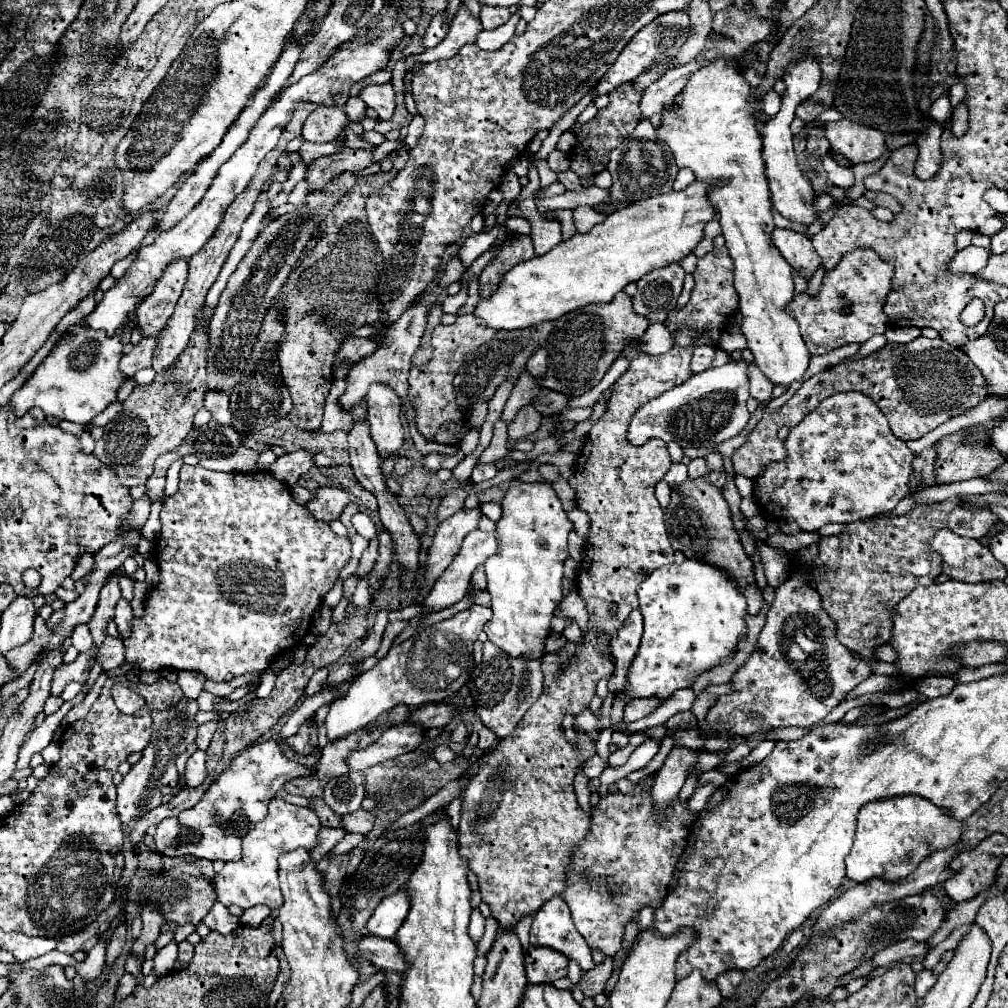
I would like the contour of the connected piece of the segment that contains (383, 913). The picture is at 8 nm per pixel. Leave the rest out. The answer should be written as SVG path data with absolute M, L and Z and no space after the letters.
M400 889L398 893L392 893L376 907L374 915L366 923L366 929L370 931L370 935L394 939L396 931L406 919L406 913L410 911L408 907L410 907L410 899L406 897L404 889Z

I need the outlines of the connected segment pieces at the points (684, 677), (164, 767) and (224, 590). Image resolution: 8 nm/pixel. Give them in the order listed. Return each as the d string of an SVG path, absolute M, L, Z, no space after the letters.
M684 561L682 565L666 565L650 573L642 585L638 585L640 597L640 611L644 617L644 635L638 653L634 655L628 675L626 687L622 691L626 703L634 699L648 699L656 697L662 705L670 699L678 689L692 687L694 679L704 671L720 665L722 659L732 655L738 649L740 639L746 637L746 599L738 591L738 587L726 577L720 569L710 567L700 561Z
M182 699L176 707L168 711L158 711L154 715L154 731L152 731L152 741L150 745L142 751L140 763L132 767L128 775L124 775L122 783L118 785L118 799L116 799L116 809L122 825L128 825L134 817L146 815L150 809L158 807L162 803L162 793L160 787L178 785L178 771L176 771L176 757L186 751L186 745L190 745L196 739L196 721L194 715L198 711L196 701Z
M182 465L178 493L164 501L162 511L160 511L160 519L162 519L162 531L160 531L160 537L156 539L156 545L152 549L152 553L158 561L158 567L160 567L160 581L158 581L158 585L152 587L152 591L146 599L146 615L142 619L134 619L132 635L128 639L124 639L126 661L132 661L136 665L136 671L160 671L164 667L170 667L176 671L188 669L188 671L202 673L210 681L224 681L224 677L228 673L232 673L234 677L246 675L246 673L264 673L270 667L270 663L280 657L280 653L284 655L284 653L300 647L304 635L310 629L312 613L322 603L326 593L336 585L342 567L352 557L350 539L338 537L328 527L328 523L316 521L306 507L296 505L288 485L278 481L268 471L218 473L218 471L208 471L200 465L196 465L196 467Z

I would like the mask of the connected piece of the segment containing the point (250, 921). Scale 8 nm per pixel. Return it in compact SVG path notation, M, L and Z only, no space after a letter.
M256 905L256 907L246 909L240 919L242 919L242 923L248 925L248 927L258 927L266 917L270 917L270 909L268 909L266 905Z

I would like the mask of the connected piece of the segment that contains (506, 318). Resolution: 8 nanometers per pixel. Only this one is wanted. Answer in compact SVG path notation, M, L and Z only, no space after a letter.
M692 181L684 191L670 191L610 213L590 233L576 233L550 253L510 269L490 299L480 299L474 315L496 331L524 329L562 317L590 303L610 303L628 283L646 273L680 263L704 239L704 225L716 217L708 199L714 181Z

